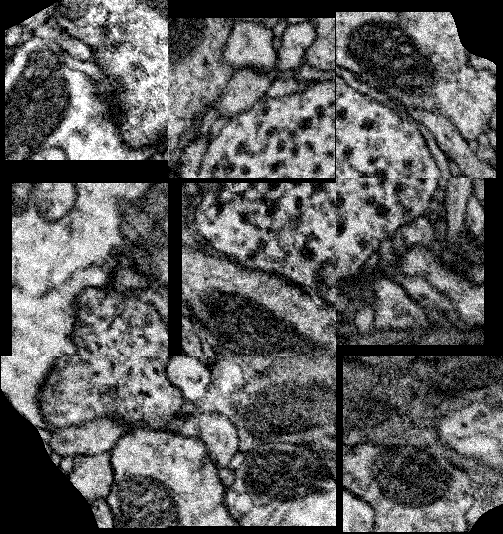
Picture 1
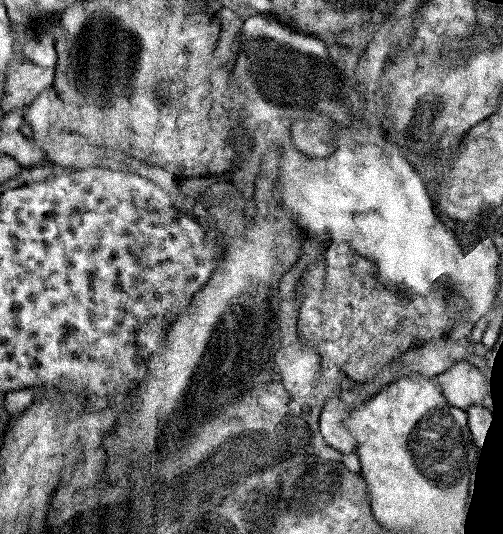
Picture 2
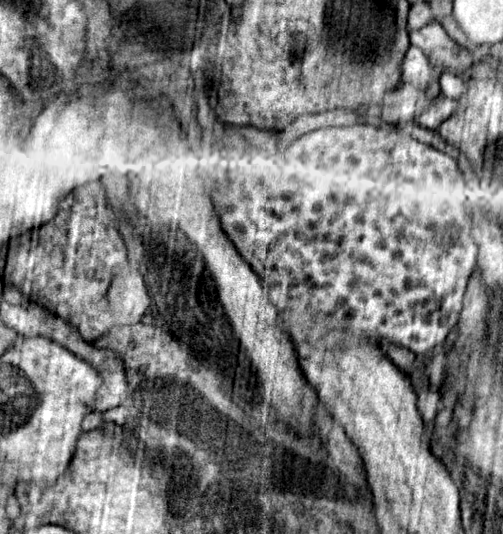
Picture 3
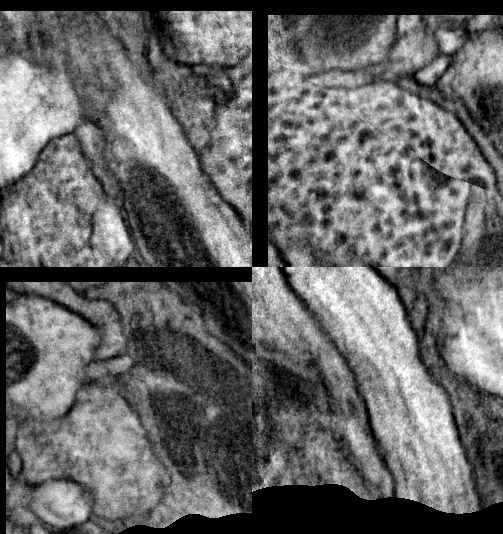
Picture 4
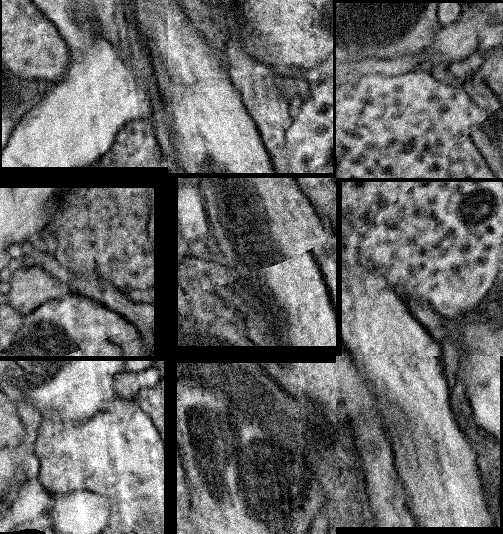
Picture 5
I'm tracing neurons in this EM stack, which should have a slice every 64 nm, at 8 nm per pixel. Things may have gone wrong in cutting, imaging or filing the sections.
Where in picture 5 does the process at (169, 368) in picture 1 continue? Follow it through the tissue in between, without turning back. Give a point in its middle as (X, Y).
(186, 212)

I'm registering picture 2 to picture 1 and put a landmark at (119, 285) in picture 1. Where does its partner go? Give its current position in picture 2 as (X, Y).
(311, 247)

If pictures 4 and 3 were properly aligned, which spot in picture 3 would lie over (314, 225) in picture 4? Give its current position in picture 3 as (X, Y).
(316, 286)

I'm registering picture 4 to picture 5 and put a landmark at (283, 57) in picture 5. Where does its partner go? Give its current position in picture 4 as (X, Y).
(205, 56)

